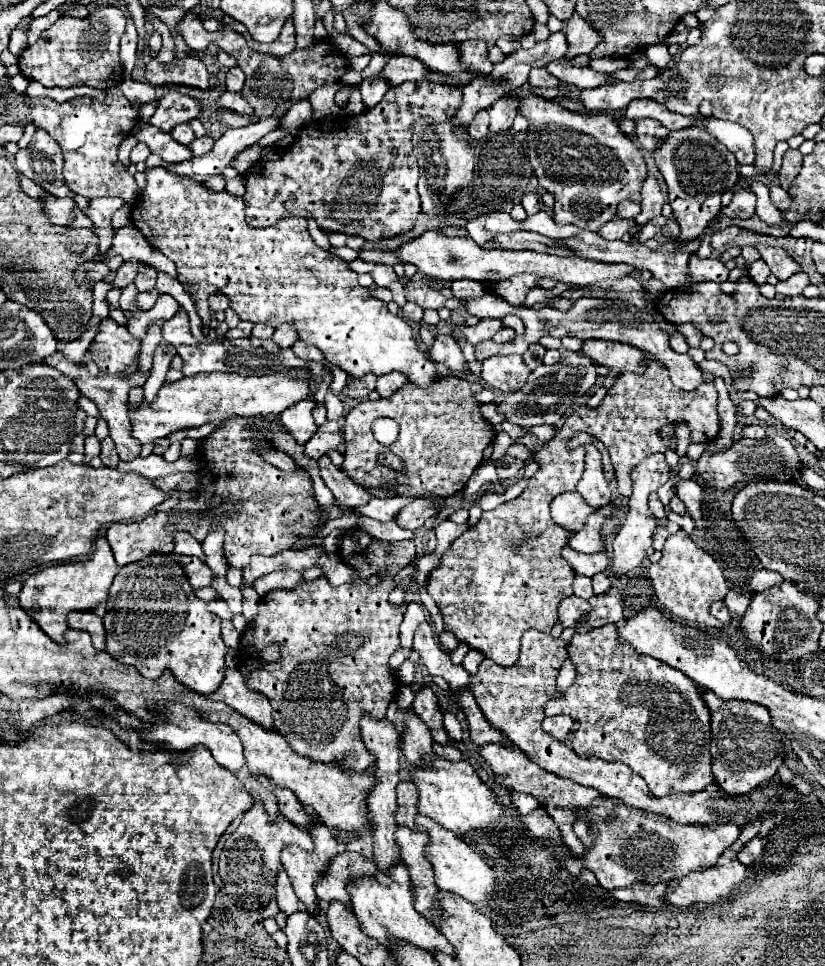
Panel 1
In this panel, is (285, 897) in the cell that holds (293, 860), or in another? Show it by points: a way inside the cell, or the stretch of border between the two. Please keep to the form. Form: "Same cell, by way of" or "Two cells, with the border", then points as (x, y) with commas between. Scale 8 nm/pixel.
Two cells, with the border (282, 867), (286, 871), (286, 874), (288, 875), (290, 882), (292, 883), (292, 888), (294, 889), (296, 896), (301, 900), (304, 910)

